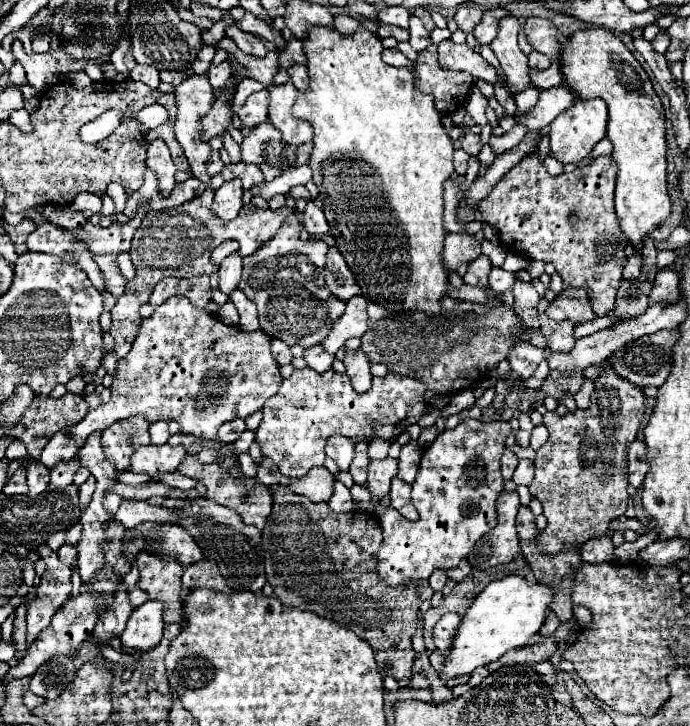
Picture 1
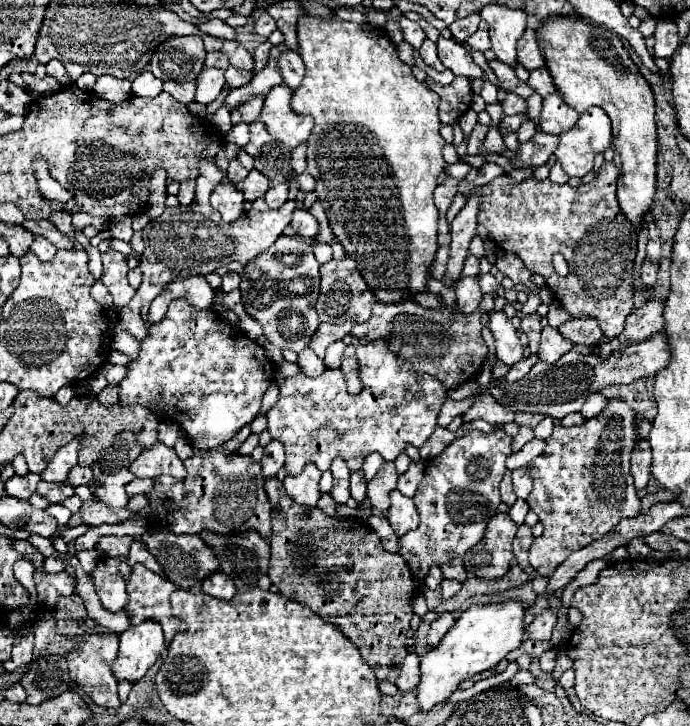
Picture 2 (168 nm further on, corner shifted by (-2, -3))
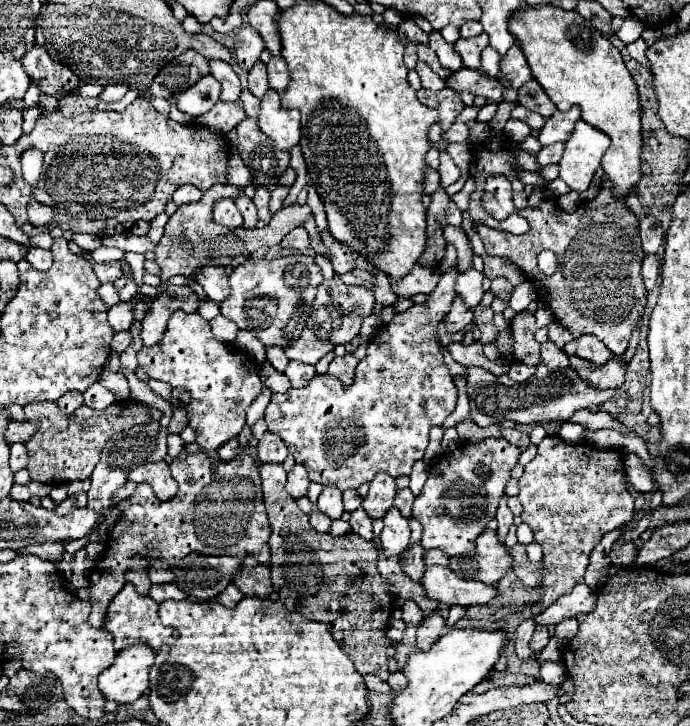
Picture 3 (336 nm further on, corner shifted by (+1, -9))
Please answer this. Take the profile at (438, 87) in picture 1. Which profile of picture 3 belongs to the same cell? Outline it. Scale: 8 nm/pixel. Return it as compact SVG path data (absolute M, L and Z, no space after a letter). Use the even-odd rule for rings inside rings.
M444 87L442 91L426 91L426 89L420 89L418 91L418 99L436 109L438 111L438 125L448 131L450 125L456 121L456 115L464 109L464 103L460 101L460 95L458 91L450 89L450 87Z

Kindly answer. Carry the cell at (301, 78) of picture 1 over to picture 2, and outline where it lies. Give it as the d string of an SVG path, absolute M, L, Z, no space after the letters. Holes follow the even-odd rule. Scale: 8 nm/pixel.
M289 49L283 51L279 55L277 65L279 65L279 71L281 71L283 83L289 85L291 89L297 89L301 85L301 81L303 81L303 75L305 75L305 65L303 65L299 53L289 51Z

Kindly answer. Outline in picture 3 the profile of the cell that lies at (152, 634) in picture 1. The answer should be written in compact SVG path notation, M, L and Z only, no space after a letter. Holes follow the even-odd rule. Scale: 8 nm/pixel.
M144 643L120 651L114 663L98 675L98 687L104 697L120 705L134 703L148 687L148 671L154 659L156 651Z

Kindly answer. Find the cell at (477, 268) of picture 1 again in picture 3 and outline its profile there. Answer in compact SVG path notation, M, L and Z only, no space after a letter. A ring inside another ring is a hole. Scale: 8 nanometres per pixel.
M456 295L454 303L452 303L452 309L446 315L446 329L448 329L448 333L458 333L458 331L466 329L466 325L470 325L472 321L474 321L472 309L468 309L464 305L462 297Z

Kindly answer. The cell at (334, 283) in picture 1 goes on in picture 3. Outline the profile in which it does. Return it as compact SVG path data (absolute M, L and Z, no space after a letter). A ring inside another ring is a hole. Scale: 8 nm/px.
M340 277L324 279L318 287L318 295L312 303L306 327L312 329L314 335L320 335L320 339L332 339L332 343L336 345L348 343L354 335L358 335L362 319L372 311L372 307L374 307L374 295L368 287L346 285Z

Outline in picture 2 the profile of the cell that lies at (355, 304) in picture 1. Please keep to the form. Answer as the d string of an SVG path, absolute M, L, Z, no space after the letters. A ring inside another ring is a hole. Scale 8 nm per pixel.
M351 319L351 321L345 321L345 323L339 323L339 325L321 323L319 329L317 329L317 331L313 333L313 337L311 337L309 349L313 349L315 355L323 359L327 347L329 347L333 341L339 341L339 339L343 339L345 335L349 335L349 331L351 331L353 325L355 325L353 319Z

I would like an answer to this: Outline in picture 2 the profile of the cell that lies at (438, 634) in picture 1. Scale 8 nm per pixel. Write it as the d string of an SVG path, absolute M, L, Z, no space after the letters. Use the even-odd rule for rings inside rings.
M443 613L443 615L439 615L433 623L431 623L431 627L429 627L429 633L427 633L427 643L431 645L431 647L435 647L435 645L439 645L439 639L451 629L451 625L455 623L455 619L453 619L453 615L451 613Z

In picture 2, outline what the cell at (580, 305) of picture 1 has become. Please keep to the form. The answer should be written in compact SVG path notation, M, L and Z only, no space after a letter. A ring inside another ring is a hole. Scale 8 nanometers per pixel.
M591 317L573 319L559 327L559 333L567 337L575 345L595 345L603 339L603 333L599 329L599 323L595 323Z

